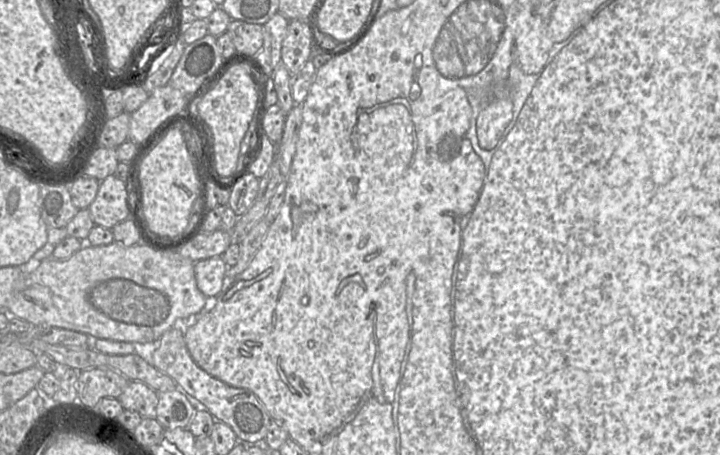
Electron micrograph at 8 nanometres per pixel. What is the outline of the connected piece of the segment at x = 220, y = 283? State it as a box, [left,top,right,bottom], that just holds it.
[194,256,227,299]

